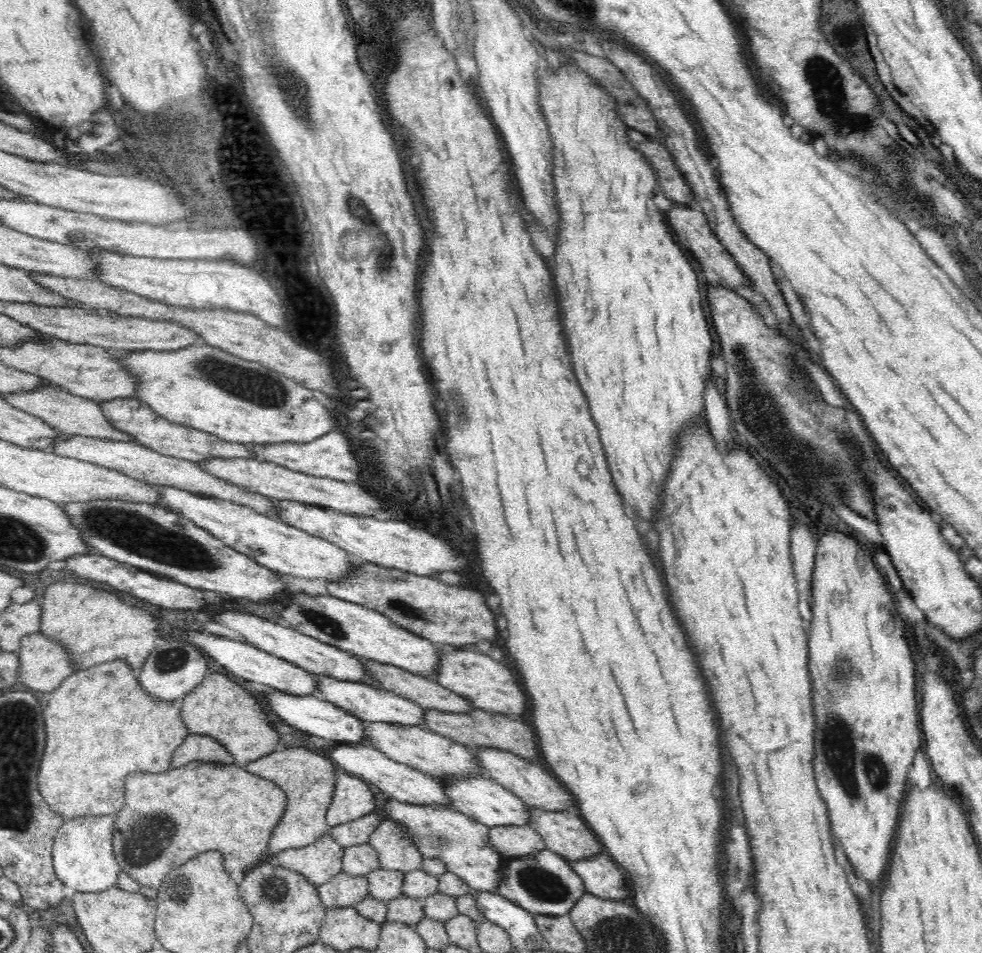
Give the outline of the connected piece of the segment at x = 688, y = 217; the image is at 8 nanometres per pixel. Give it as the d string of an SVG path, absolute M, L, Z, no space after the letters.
M674 203L672 210L665 213L665 218L669 226L672 226L673 234L676 234L677 243L681 248L690 250L702 267L713 270L724 278L724 282L728 284L730 289L734 289L736 286L750 286L750 279L742 273L742 267L738 267L738 263L734 262L734 257L730 255L728 249L724 247L720 239L713 233L713 229L710 228L707 220L708 215L692 209L688 205Z

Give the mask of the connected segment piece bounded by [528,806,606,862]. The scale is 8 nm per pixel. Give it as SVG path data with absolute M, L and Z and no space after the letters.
M531 806L528 811L528 826L542 836L548 850L572 862L606 854L602 843L576 811L548 812Z

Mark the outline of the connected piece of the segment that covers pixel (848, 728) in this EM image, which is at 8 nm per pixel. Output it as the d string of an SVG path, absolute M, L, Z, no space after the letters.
M826 532L816 546L816 564L814 564L814 574L812 574L812 622L808 630L808 656L810 656L810 678L812 678L812 702L814 702L814 720L816 720L816 730L814 730L814 774L816 774L815 783L819 790L819 795L826 803L829 812L829 821L831 832L838 837L840 847L844 849L850 865L854 867L856 875L866 879L870 884L878 886L880 877L889 866L889 860L892 850L892 838L896 832L896 824L899 824L900 804L904 798L904 792L907 791L907 774L909 767L916 756L916 750L920 748L922 740L922 731L918 728L919 720L919 700L916 698L916 663L910 650L910 644L906 641L906 621L901 619L896 609L896 624L892 624L894 610L886 606L896 604L893 594L886 587L884 575L880 573L873 560L874 550L871 545L854 535L842 534L842 532Z

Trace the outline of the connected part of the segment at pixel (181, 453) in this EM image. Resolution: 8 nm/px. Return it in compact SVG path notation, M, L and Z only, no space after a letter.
M136 397L104 400L99 405L108 422L112 423L112 427L127 432L134 436L135 442L162 453L164 456L190 460L195 463L214 458L214 456L218 458L255 458L254 453L250 451L247 445L226 442L209 432L170 422L156 414L148 405L142 403Z

